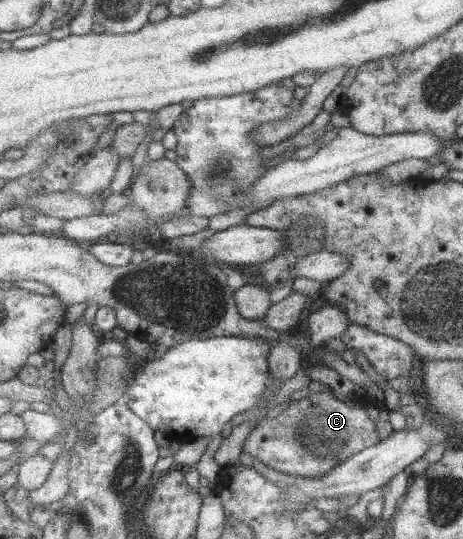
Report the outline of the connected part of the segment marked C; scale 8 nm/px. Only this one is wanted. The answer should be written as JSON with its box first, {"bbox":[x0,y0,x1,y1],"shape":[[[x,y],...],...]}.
{"bbox":[241,391,380,480],"shape":[[[328,391],[311,393],[290,404],[277,416],[257,424],[243,442],[241,453],[287,475],[311,480],[325,476],[351,454],[380,442],[364,407],[372,400],[372,396],[361,400],[341,398]]]}

